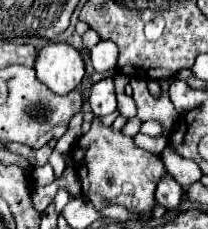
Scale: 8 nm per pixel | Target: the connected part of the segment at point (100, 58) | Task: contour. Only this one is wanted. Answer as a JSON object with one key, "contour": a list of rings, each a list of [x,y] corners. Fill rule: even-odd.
{"contour":[[[101,40],[99,44],[95,44],[91,48],[91,62],[93,62],[95,72],[99,72],[99,74],[115,70],[117,68],[115,66],[117,64],[117,46],[109,40]]]}

